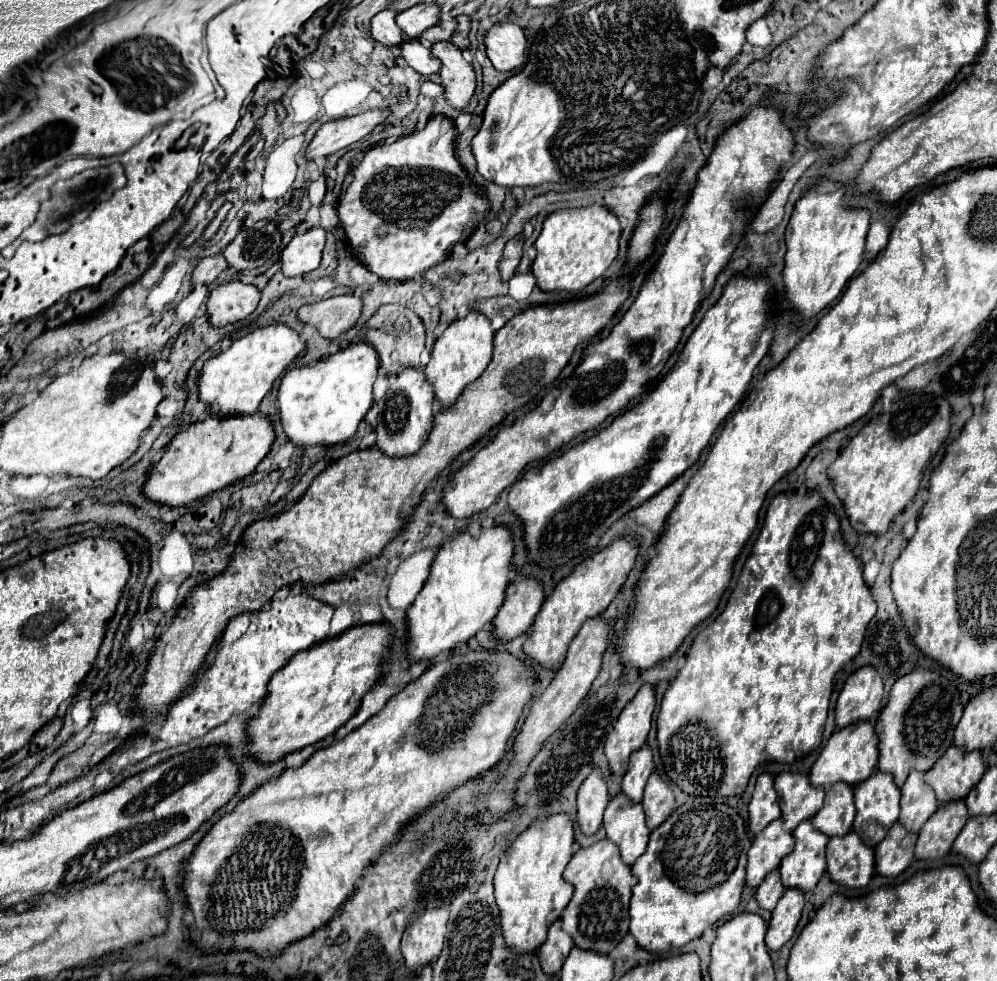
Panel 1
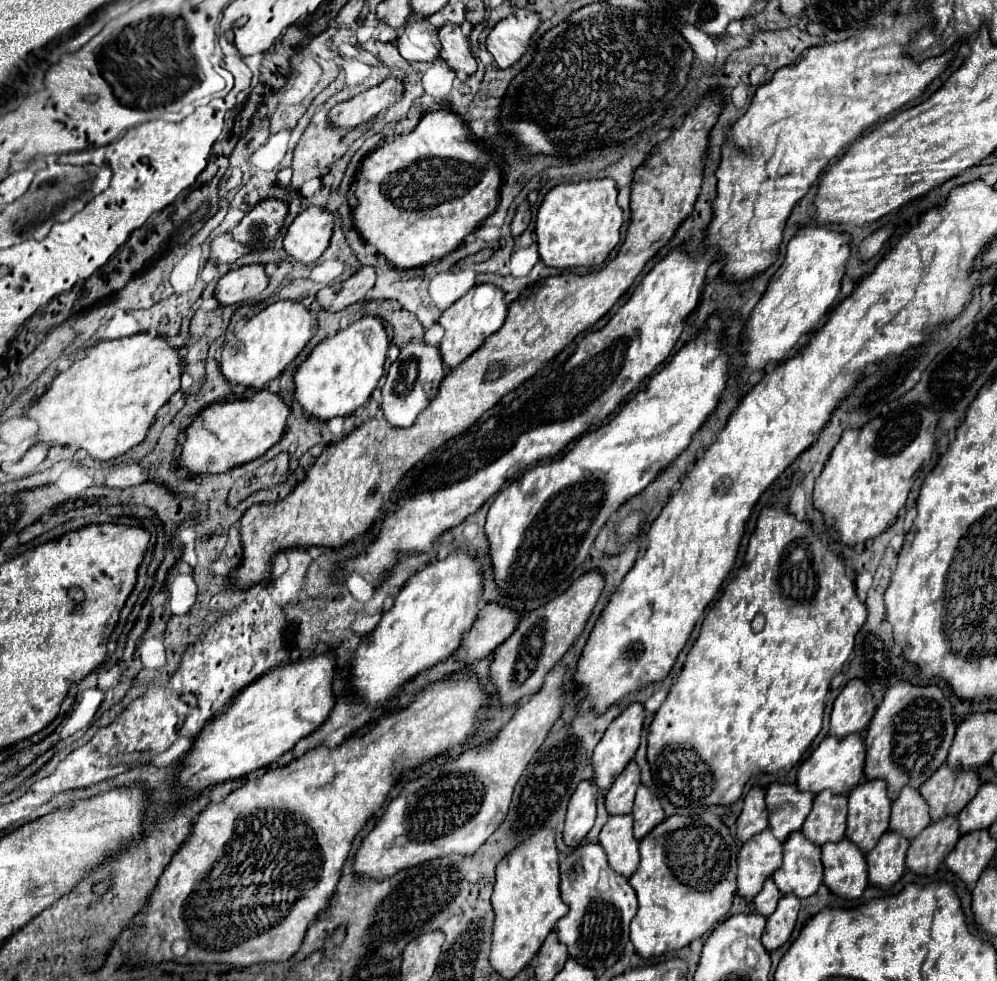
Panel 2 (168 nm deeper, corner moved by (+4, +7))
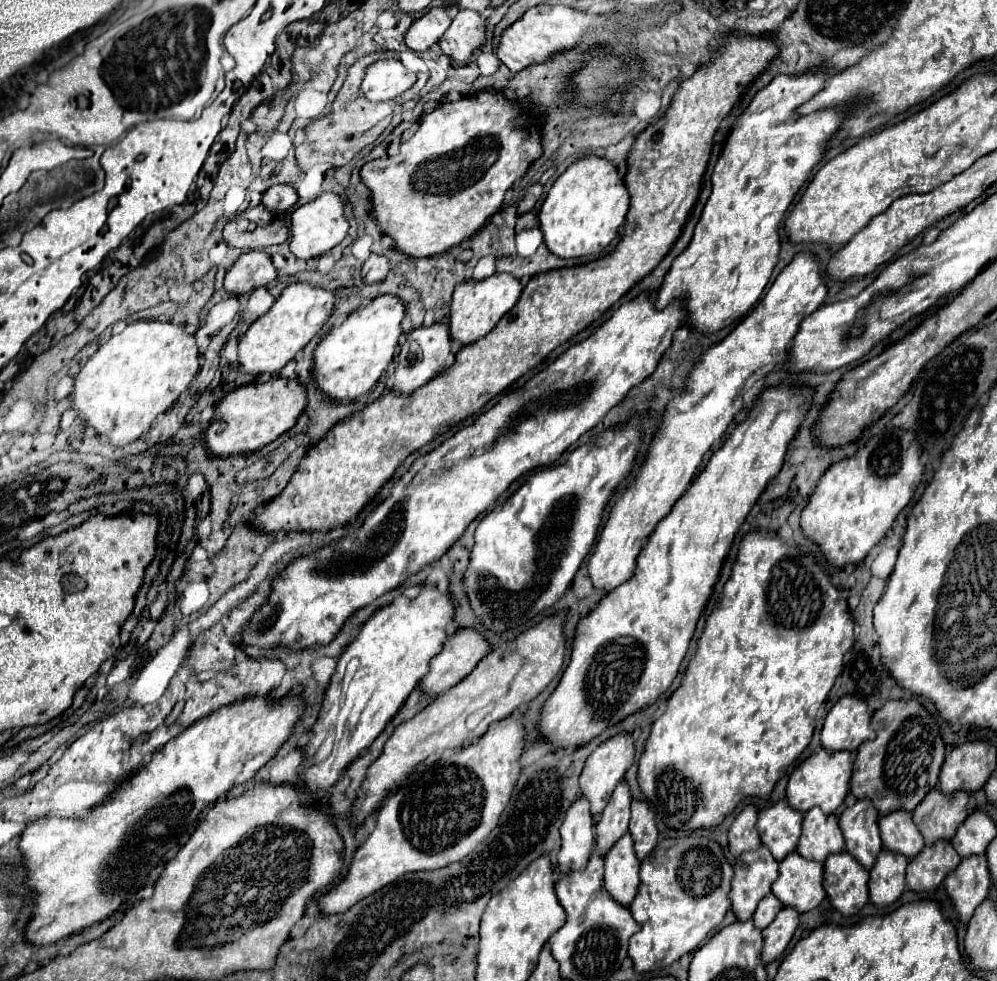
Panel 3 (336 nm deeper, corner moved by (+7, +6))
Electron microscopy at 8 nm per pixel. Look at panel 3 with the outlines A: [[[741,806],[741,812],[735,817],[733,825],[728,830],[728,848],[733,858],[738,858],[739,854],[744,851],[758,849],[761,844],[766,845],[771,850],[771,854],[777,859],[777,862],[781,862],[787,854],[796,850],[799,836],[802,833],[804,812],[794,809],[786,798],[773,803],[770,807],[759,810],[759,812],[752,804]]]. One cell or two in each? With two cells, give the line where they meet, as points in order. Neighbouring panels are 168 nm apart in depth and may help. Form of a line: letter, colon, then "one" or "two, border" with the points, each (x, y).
A: two, border (758, 812), (756, 827), (761, 843)

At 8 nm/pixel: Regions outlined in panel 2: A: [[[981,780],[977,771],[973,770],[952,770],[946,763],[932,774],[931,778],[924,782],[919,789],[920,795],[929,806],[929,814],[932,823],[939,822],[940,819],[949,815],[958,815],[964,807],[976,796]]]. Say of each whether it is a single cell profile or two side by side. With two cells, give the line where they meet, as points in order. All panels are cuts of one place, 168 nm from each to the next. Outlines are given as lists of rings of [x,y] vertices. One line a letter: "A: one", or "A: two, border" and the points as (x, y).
A: one

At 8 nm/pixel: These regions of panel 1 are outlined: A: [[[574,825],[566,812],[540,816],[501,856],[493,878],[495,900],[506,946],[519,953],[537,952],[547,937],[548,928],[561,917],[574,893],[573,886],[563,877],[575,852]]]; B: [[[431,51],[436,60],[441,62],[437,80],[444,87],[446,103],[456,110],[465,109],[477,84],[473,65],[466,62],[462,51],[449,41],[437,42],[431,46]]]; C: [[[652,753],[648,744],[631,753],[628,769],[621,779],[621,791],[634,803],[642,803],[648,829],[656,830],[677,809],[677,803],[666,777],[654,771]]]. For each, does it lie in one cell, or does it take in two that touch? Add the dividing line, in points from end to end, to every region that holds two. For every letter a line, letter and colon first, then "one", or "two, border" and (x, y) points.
A: one
B: one
C: two, border (654, 771), (645, 782), (641, 801)

